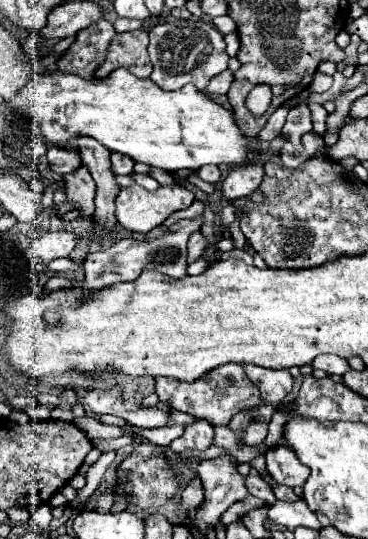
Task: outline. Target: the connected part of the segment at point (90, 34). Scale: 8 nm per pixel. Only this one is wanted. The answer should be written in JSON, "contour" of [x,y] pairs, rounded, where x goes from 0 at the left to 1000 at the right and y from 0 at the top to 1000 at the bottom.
{"contour":[[[277,35],[234,54],[212,58],[201,83],[152,117],[152,128],[174,135],[201,135],[217,143],[255,143],[255,128],[277,117],[293,80],[315,65],[299,39]]]}

